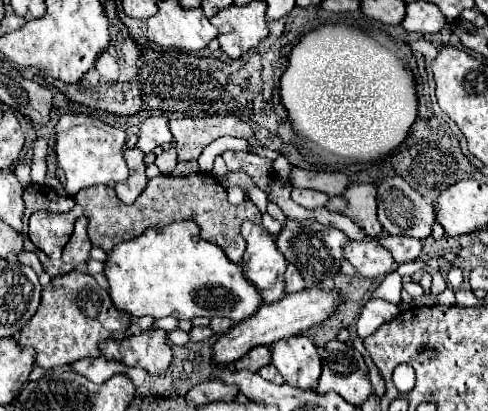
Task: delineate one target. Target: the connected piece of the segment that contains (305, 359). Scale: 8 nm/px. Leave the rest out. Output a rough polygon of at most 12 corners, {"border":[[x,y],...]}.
{"border":[[310,337],[276,341],[272,365],[284,383],[316,389],[320,357]]}

